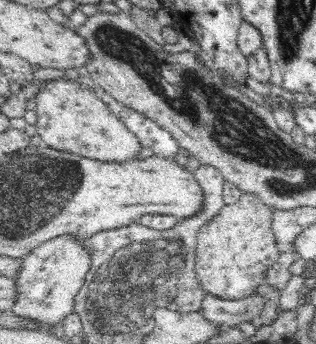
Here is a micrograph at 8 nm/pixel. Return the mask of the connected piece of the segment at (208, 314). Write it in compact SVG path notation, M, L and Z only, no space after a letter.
M207 294L204 296L199 311L210 322L224 328L235 326L242 321L251 321L262 311L261 295L250 295L244 299L226 300Z

